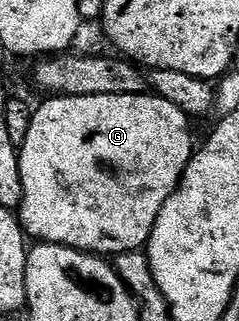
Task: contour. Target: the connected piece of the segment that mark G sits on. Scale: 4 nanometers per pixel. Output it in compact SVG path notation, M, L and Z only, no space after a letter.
M147 93L144 95L89 95L76 97L75 95L59 95L47 98L31 114L30 124L26 136L18 151L18 168L22 182L22 205L20 208L20 222L22 230L31 240L40 243L55 243L71 247L77 251L88 251L99 257L113 257L125 251L140 251L150 240L152 229L156 225L156 217L160 217L160 209L164 209L164 201L172 197L182 179L184 169L190 164L190 158L196 150L196 142L190 136L191 120L172 101L164 101L159 95Z

